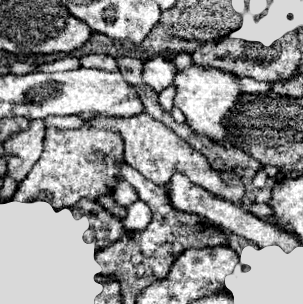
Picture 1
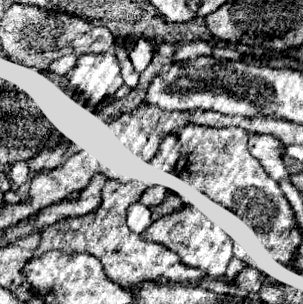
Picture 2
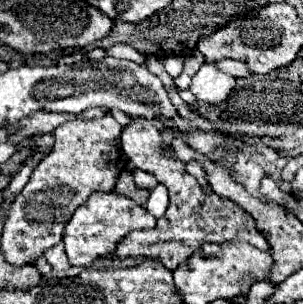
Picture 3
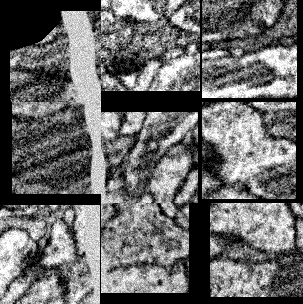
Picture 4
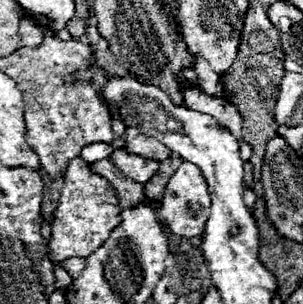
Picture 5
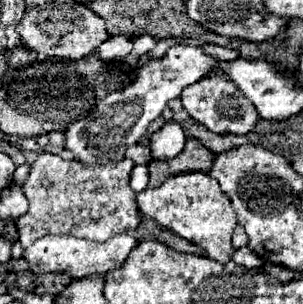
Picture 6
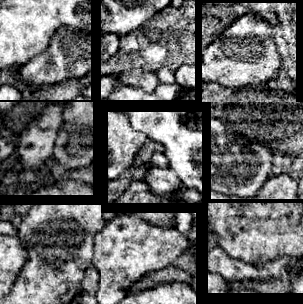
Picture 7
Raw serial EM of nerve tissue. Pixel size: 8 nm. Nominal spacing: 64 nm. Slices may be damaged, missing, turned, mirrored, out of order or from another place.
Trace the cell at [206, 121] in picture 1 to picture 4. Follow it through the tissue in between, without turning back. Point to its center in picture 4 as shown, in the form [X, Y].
[108, 127]

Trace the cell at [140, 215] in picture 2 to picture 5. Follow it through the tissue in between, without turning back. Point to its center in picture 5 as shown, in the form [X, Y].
[92, 153]

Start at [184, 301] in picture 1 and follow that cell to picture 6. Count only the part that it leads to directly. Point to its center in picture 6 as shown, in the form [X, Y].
[63, 255]

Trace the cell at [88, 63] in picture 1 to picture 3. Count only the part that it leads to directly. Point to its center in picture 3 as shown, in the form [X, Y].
[119, 51]

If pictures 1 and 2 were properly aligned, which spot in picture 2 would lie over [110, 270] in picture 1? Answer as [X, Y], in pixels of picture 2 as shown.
[163, 277]

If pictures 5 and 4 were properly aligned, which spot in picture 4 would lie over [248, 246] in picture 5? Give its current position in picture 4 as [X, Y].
[278, 59]

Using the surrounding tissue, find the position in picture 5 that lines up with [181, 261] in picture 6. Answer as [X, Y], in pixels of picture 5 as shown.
[33, 215]

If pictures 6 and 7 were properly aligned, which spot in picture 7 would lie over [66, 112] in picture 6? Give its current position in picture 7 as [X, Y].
[262, 135]

